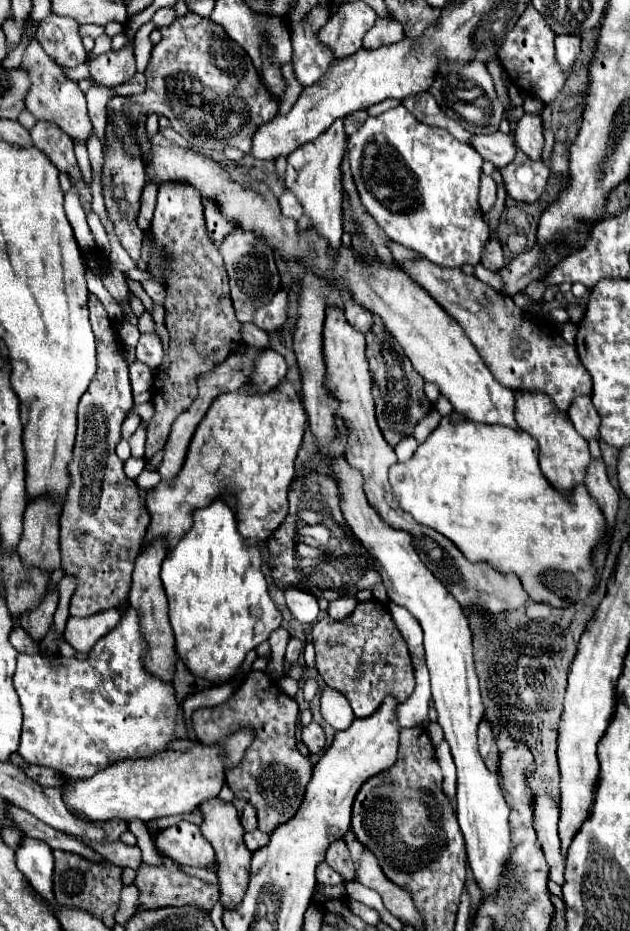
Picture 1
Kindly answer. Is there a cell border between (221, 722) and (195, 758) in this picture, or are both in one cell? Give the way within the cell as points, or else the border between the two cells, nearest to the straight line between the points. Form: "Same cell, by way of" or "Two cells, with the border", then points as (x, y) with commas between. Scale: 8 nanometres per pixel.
Two cells, with the border (197, 742), (203, 743), (205, 746), (218, 746), (219, 742), (223, 742), (227, 738), (231, 738), (232, 735), (238, 734), (238, 731), (248, 730)

